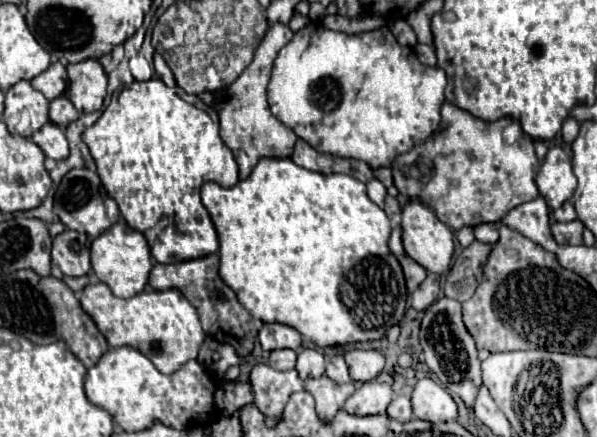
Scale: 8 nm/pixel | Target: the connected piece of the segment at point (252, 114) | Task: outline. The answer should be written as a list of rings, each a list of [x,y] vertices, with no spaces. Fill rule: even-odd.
[[[271,24],[267,30],[267,36],[263,38],[263,44],[259,44],[255,52],[255,60],[243,70],[239,80],[235,80],[231,86],[215,92],[213,96],[213,110],[219,114],[219,132],[223,142],[231,148],[237,164],[239,164],[239,178],[245,180],[259,162],[259,158],[289,158],[293,152],[293,146],[297,142],[297,136],[291,128],[287,128],[281,120],[277,120],[267,104],[267,84],[271,78],[273,62],[279,54],[279,50],[293,38],[293,32],[285,24]]]

